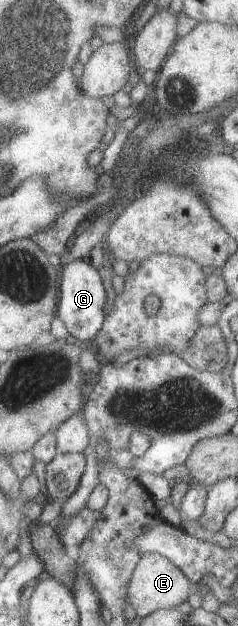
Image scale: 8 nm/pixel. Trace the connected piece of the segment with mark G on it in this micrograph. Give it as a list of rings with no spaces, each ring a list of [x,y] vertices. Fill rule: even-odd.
[[[76,259],[64,266],[60,280],[60,291],[63,296],[59,301],[59,314],[68,326],[71,339],[93,342],[106,322],[107,290],[103,284],[103,276],[87,259]]]

